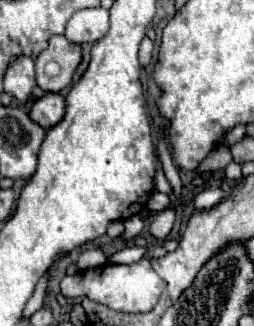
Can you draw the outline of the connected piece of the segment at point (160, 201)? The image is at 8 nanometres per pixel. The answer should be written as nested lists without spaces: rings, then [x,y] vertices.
[[[153,192],[153,196],[149,198],[149,210],[151,212],[161,212],[161,210],[165,210],[165,208],[169,208],[171,206],[171,198],[167,196],[167,194],[161,194],[161,192]]]

